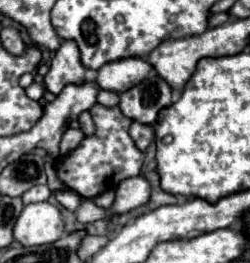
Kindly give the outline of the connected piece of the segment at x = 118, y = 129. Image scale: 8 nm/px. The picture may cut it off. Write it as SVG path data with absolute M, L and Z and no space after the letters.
M100 103L90 107L90 115L94 121L94 135L86 135L76 149L72 149L68 155L58 157L54 161L54 169L58 173L58 179L78 195L86 199L94 199L96 195L114 189L120 181L128 177L136 177L140 173L144 153L136 147L132 137L128 135L130 119L122 115L118 107L104 107Z

